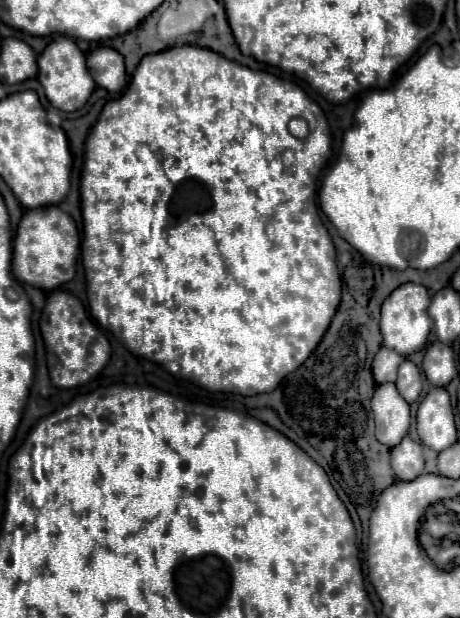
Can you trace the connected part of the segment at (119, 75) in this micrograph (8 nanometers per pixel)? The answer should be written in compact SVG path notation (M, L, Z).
M98 47L96 51L88 53L86 61L98 87L110 93L118 93L124 89L126 69L124 69L124 59L118 51L110 47Z

